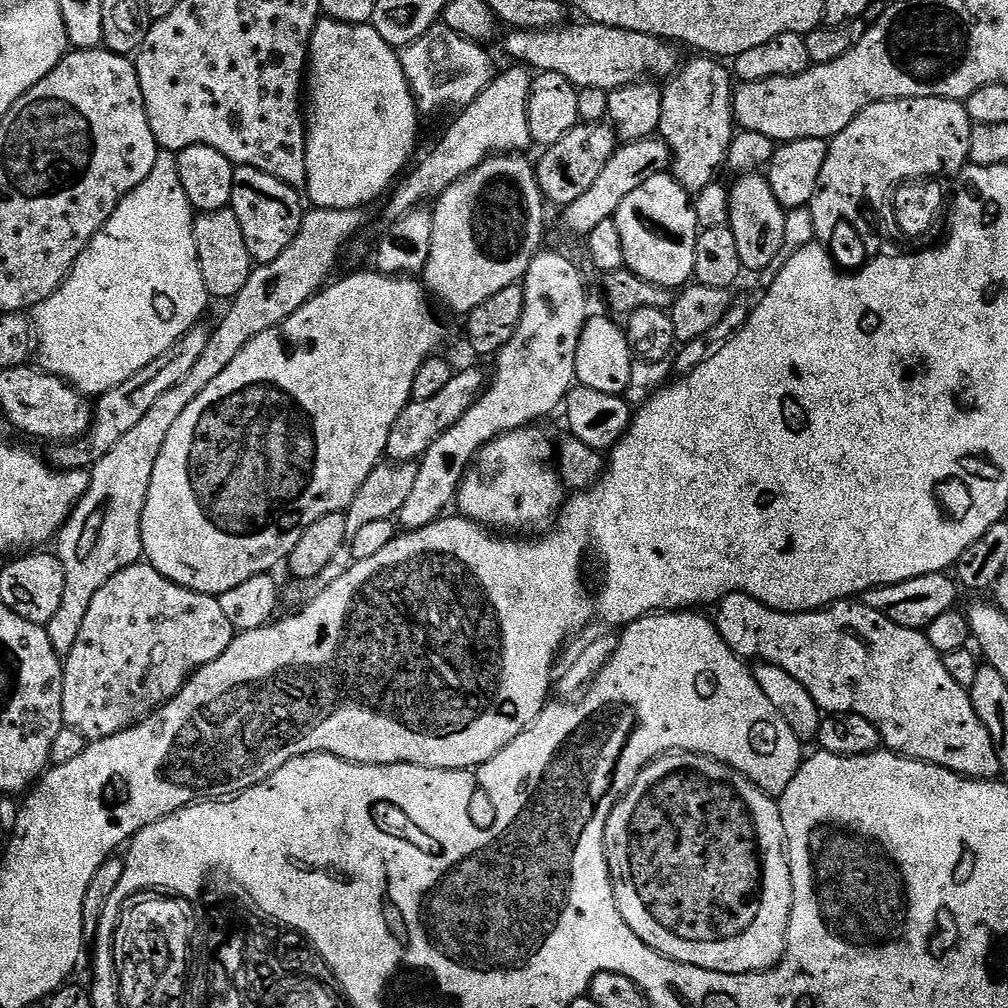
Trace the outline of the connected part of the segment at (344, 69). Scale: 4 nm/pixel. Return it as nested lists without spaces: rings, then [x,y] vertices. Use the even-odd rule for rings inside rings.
[[[327,18],[317,20],[316,29],[312,31],[312,37],[308,43],[306,104],[306,135],[304,138],[306,142],[306,182],[308,183],[306,196],[308,195],[312,199],[312,202],[310,202],[312,208],[363,209],[364,204],[378,199],[384,191],[387,193],[401,179],[402,173],[409,167],[408,159],[416,152],[416,139],[420,136],[420,119],[422,119],[422,116],[416,107],[416,99],[412,96],[410,86],[406,82],[406,74],[402,70],[402,62],[397,49],[386,43],[382,34],[378,34],[378,30],[373,28],[371,23],[343,24]]]

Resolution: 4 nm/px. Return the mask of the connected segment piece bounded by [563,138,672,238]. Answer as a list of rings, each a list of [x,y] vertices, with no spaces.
[[[659,138],[621,143],[610,158],[610,162],[606,162],[606,170],[602,170],[598,182],[594,182],[594,186],[590,186],[590,190],[586,190],[586,194],[582,194],[582,198],[578,198],[578,202],[569,204],[563,209],[565,226],[574,235],[586,238],[590,234],[590,230],[594,230],[594,226],[613,219],[618,206],[622,206],[622,202],[626,202],[626,197],[634,194],[634,190],[638,190],[638,186],[642,186],[642,182],[655,176],[665,175],[671,166],[672,151]]]

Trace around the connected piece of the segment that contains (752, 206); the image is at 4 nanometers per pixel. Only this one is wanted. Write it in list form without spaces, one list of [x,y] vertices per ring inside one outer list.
[[[744,174],[728,193],[728,224],[738,242],[738,258],[745,269],[760,272],[772,263],[784,248],[784,216],[786,209],[774,198],[770,182],[764,174]]]

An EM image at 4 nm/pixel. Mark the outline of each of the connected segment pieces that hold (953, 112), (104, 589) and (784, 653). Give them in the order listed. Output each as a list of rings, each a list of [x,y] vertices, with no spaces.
[[[910,98],[909,100],[880,100],[877,104],[868,104],[842,130],[831,137],[826,163],[822,166],[822,174],[818,178],[818,186],[812,195],[810,213],[812,212],[812,232],[815,239],[828,236],[832,232],[832,224],[844,216],[844,212],[852,212],[856,204],[864,204],[864,196],[884,196],[889,184],[902,179],[909,182],[927,181],[929,178],[955,177],[969,163],[970,134],[972,120],[959,100],[946,98]]]
[[[147,562],[123,568],[108,577],[94,594],[74,646],[63,657],[64,724],[81,732],[88,742],[113,736],[139,724],[176,696],[193,672],[217,660],[230,646],[233,635],[234,629],[226,614],[222,614],[217,597],[178,586]]]
[[[734,592],[731,596],[725,596],[723,600],[719,601],[716,610],[716,616],[714,615],[716,631],[728,644],[731,652],[748,662],[773,664],[786,670],[786,674],[798,678],[798,682],[802,682],[802,686],[806,686],[806,690],[810,690],[810,698],[814,698],[821,713],[853,712],[866,718],[879,730],[885,749],[902,756],[909,756],[911,760],[925,760],[928,764],[937,764],[952,772],[957,772],[960,776],[967,776],[974,780],[996,780],[1000,776],[1000,763],[998,762],[998,754],[994,750],[994,742],[974,710],[969,689],[958,686],[958,682],[954,682],[954,678],[950,678],[950,670],[946,670],[943,655],[936,652],[934,646],[930,646],[927,635],[923,631],[898,626],[894,622],[890,622],[890,618],[878,614],[878,610],[870,610],[863,602],[837,602],[814,612],[778,612],[774,608],[767,608],[763,602],[755,600],[753,596],[748,596],[745,592]]]

